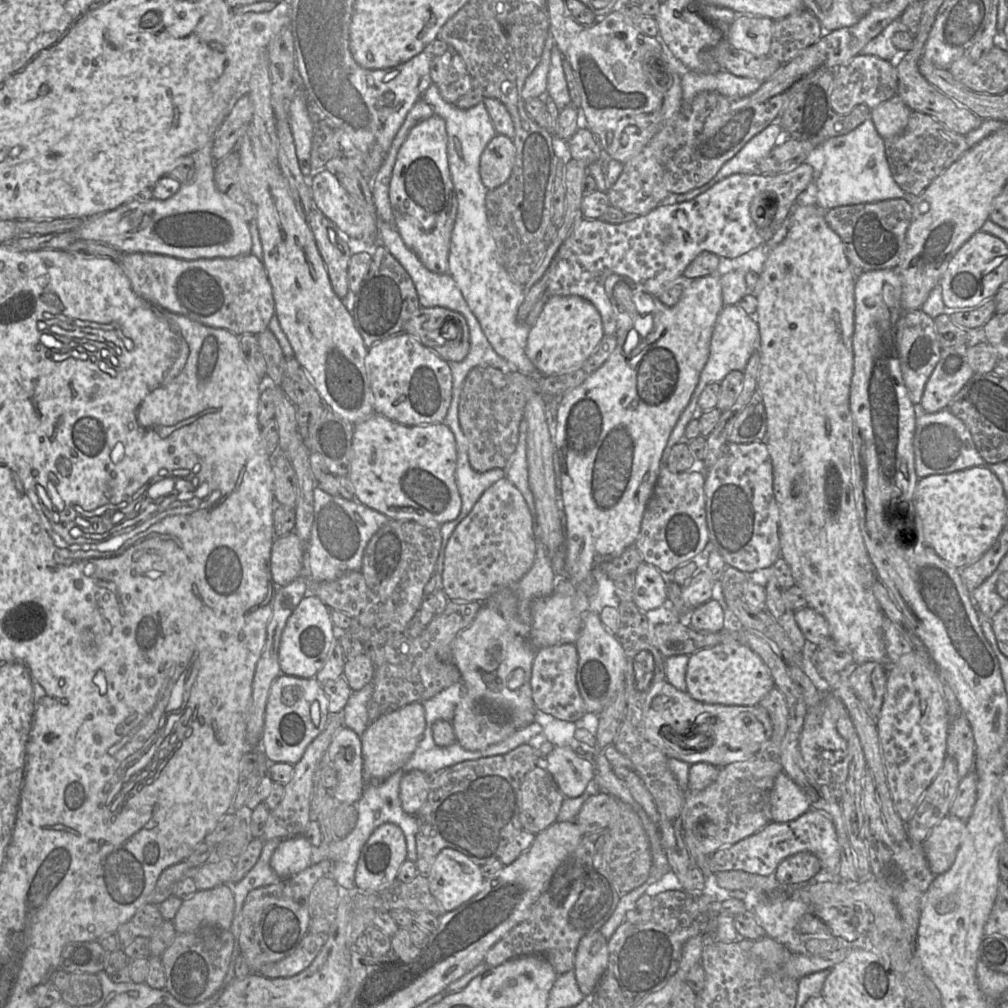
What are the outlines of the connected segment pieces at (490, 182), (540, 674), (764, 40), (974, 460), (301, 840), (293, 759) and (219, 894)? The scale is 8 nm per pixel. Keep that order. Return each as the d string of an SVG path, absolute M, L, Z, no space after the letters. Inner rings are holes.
M496 134L480 157L480 176L483 184L492 190L505 183L511 175L516 155L515 145L509 137Z
M565 643L537 648L532 664L531 688L535 708L557 719L576 722L587 713L576 682L578 652L575 644Z
M737 14L725 36L732 47L757 57L767 57L773 21L768 18Z
M920 409L917 410L913 447L915 471L919 479L989 465L978 453L965 424L948 409L935 413L923 413Z
M305 836L281 841L271 857L271 867L281 878L291 877L312 865L313 845Z
M281 674L272 683L266 704L264 729L261 739L261 748L272 762L295 764L303 757L307 747L323 731L329 713L329 701L315 677L300 678ZM313 703L319 704L320 722L315 724L311 716Z
M224 883L207 890L197 890L189 898L184 899L173 924L177 933L190 933L201 926L211 925L229 930L232 924L235 909L234 895L231 885Z

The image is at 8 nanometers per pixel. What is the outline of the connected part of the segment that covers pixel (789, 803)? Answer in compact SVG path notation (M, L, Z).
M781 771L776 776L770 792L771 821L789 822L795 820L810 808L810 803L800 787Z

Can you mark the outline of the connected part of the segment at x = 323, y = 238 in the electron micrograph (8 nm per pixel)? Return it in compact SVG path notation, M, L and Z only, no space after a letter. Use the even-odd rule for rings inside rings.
M318 210L312 211L305 220L313 233L334 292L340 299L345 298L349 292L347 272L352 255L346 235Z

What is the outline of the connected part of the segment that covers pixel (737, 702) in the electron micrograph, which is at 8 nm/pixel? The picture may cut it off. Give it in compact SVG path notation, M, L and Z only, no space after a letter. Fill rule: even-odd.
M728 640L689 655L685 675L687 693L705 704L726 706L757 705L774 687L768 667L740 640Z

